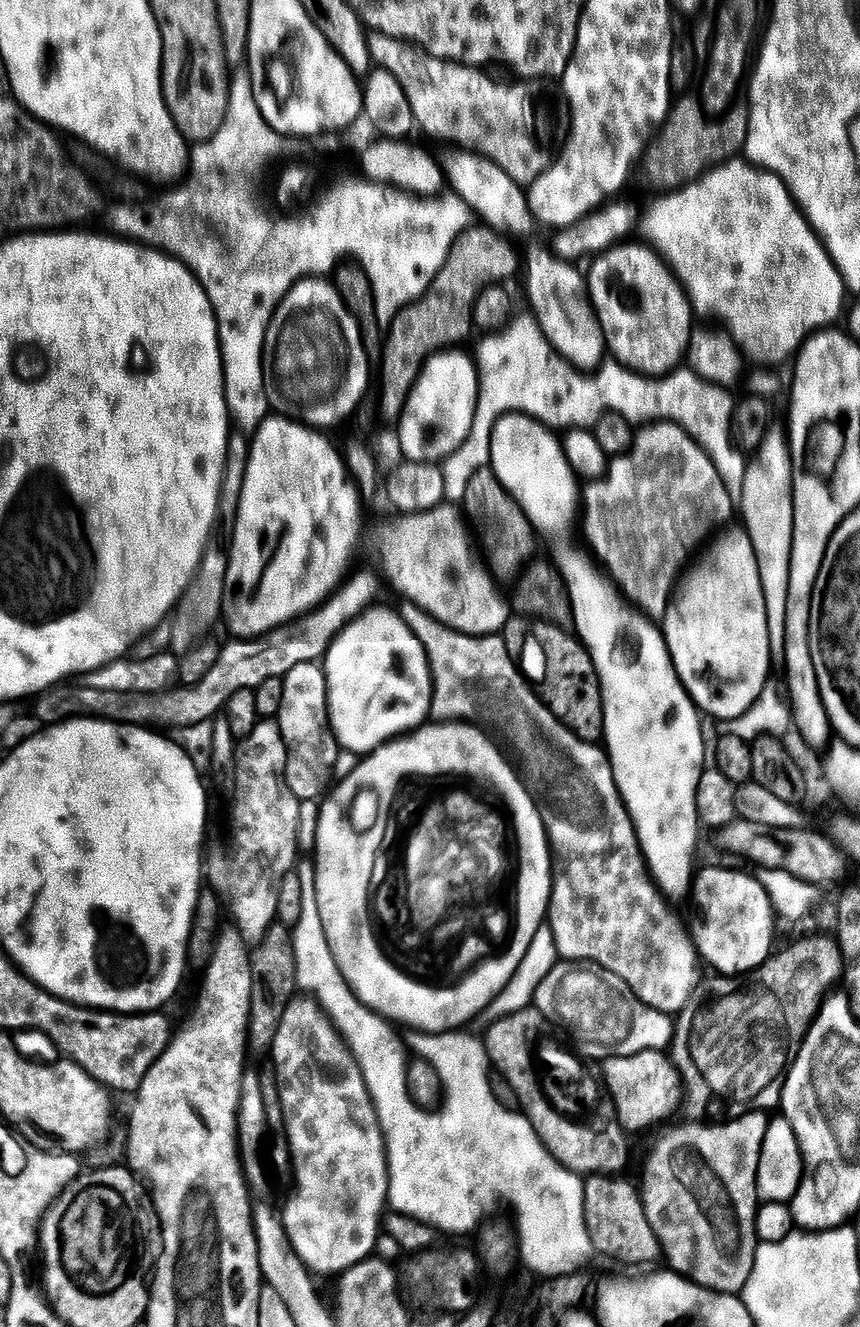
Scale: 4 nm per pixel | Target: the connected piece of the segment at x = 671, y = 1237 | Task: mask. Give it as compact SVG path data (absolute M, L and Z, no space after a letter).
M748 1110L737 1120L684 1124L681 1128L670 1129L648 1156L648 1165L644 1168L644 1190L642 1188L644 1213L663 1258L668 1259L675 1275L689 1284L708 1288L711 1292L743 1293L752 1273L754 1252L744 1245L744 1236L740 1233L740 1211L743 1208L755 1209L758 1204L758 1160L769 1119L767 1111Z

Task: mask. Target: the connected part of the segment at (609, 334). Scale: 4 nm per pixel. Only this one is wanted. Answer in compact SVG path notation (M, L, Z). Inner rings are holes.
M621 243L615 248L599 253L591 261L592 269L586 272L588 298L592 301L592 309L596 312L596 320L600 323L600 330L611 359L620 367L645 378L663 378L669 372L679 369L685 359L688 343L694 331L692 304L685 288L659 253L643 243L632 243Z

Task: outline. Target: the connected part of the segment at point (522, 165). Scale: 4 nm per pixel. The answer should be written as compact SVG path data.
M369 31L367 37L373 65L394 74L402 90L406 90L419 131L494 162L521 186L531 186L546 171L550 155L540 137L536 96L528 89L531 87L527 83L495 84L490 77L480 73L483 71L479 67L439 60L381 32Z

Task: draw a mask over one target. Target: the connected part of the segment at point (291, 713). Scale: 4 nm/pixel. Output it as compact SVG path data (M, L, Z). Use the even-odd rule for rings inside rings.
M301 663L283 676L280 685L282 690L276 723L286 746L284 784L301 802L318 800L325 791L328 739L328 687L323 667L319 663Z

